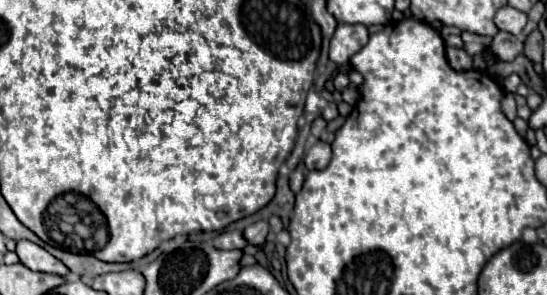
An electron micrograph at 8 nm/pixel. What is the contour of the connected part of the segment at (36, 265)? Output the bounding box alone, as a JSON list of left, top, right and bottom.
[16,240,70,276]

